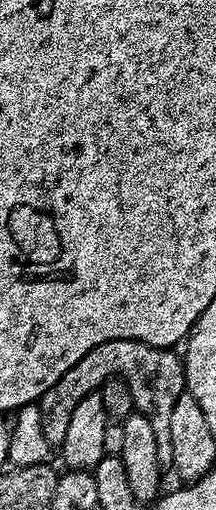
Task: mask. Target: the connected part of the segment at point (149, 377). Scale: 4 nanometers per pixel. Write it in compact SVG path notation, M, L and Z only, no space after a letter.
M122 338L101 344L93 348L49 392L45 392L37 405L41 412L41 428L45 430L45 440L49 440L52 448L62 447L65 440L65 428L69 428L69 416L85 396L96 393L105 380L121 378L129 384L129 392L133 392L133 404L136 411L153 424L153 432L157 432L157 460L160 467L171 466L173 460L173 444L169 441L169 420L173 416L173 404L177 404L177 396L185 393L187 378L183 374L183 358L175 355L174 349L165 346L150 346L137 338Z

